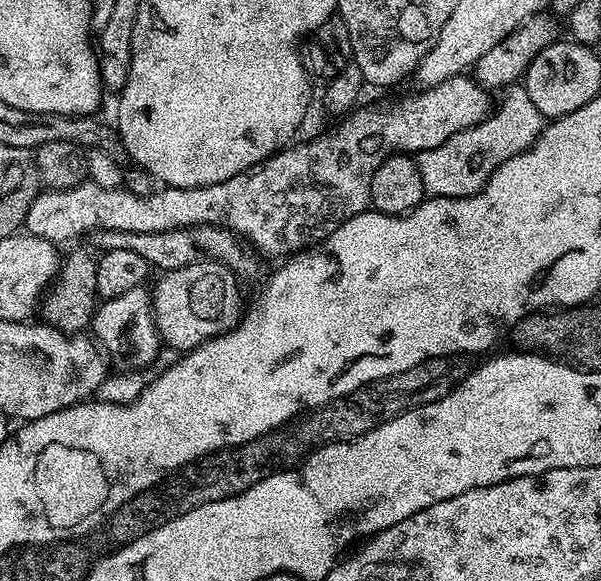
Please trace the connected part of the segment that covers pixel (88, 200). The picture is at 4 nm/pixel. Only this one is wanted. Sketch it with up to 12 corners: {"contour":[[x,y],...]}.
{"contour":[[470,75],[224,183],[39,192],[31,237],[219,225],[267,258],[371,208],[372,175],[478,125]]}

